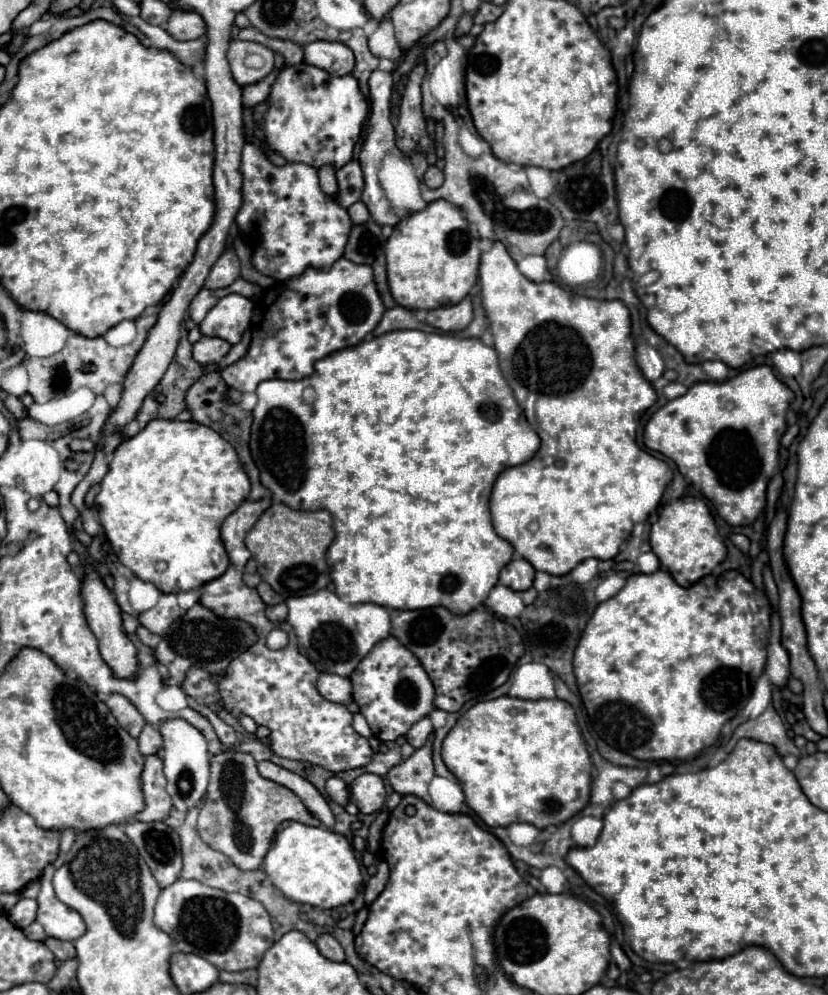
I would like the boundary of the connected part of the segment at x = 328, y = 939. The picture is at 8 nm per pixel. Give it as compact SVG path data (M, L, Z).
M321 934L315 944L317 944L319 952L321 952L325 958L329 958L329 960L333 960L333 962L345 962L345 952L343 952L341 944L339 944L331 934Z

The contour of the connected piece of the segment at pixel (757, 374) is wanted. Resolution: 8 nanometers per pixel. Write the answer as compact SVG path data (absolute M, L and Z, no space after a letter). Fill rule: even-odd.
M755 366L725 382L697 382L685 396L679 396L659 408L645 426L643 444L671 458L679 472L703 492L717 508L719 516L731 526L751 524L765 508L767 482L779 472L779 438L787 430L785 412L793 392L775 378L769 366Z

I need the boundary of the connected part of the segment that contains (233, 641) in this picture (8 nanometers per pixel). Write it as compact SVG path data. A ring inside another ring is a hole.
M195 604L177 622L171 624L169 632L165 634L165 640L161 640L161 644L157 646L155 656L157 656L157 662L169 670L167 682L181 684L185 678L185 672L193 664L209 672L211 676L225 676L229 664L239 656L239 644L241 644L241 652L245 652L255 642L257 642L257 634L249 624L233 618L221 618L213 610L205 608L203 604Z

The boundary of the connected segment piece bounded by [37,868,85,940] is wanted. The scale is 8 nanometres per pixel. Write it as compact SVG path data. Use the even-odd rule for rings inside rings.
M45 868L41 874L41 892L37 896L39 912L37 922L45 928L47 936L59 940L77 940L85 934L83 918L69 906L65 906L53 892L53 870Z

